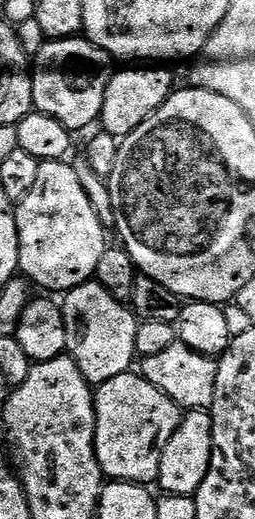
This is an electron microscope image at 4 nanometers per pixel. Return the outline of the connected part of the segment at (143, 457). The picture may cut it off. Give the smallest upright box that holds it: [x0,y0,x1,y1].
[94,372,183,483]

